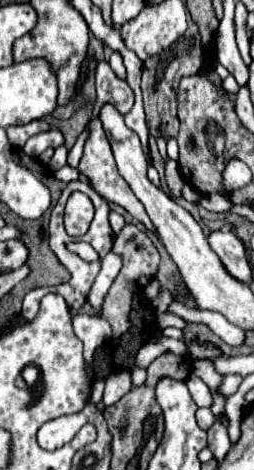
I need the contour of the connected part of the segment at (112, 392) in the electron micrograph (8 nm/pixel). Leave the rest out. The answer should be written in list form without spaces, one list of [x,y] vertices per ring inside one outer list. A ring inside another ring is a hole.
[[[119,371],[119,373],[113,373],[107,377],[107,383],[105,383],[105,391],[103,391],[103,405],[109,407],[109,405],[115,405],[127,391],[131,389],[131,375],[127,371]]]

